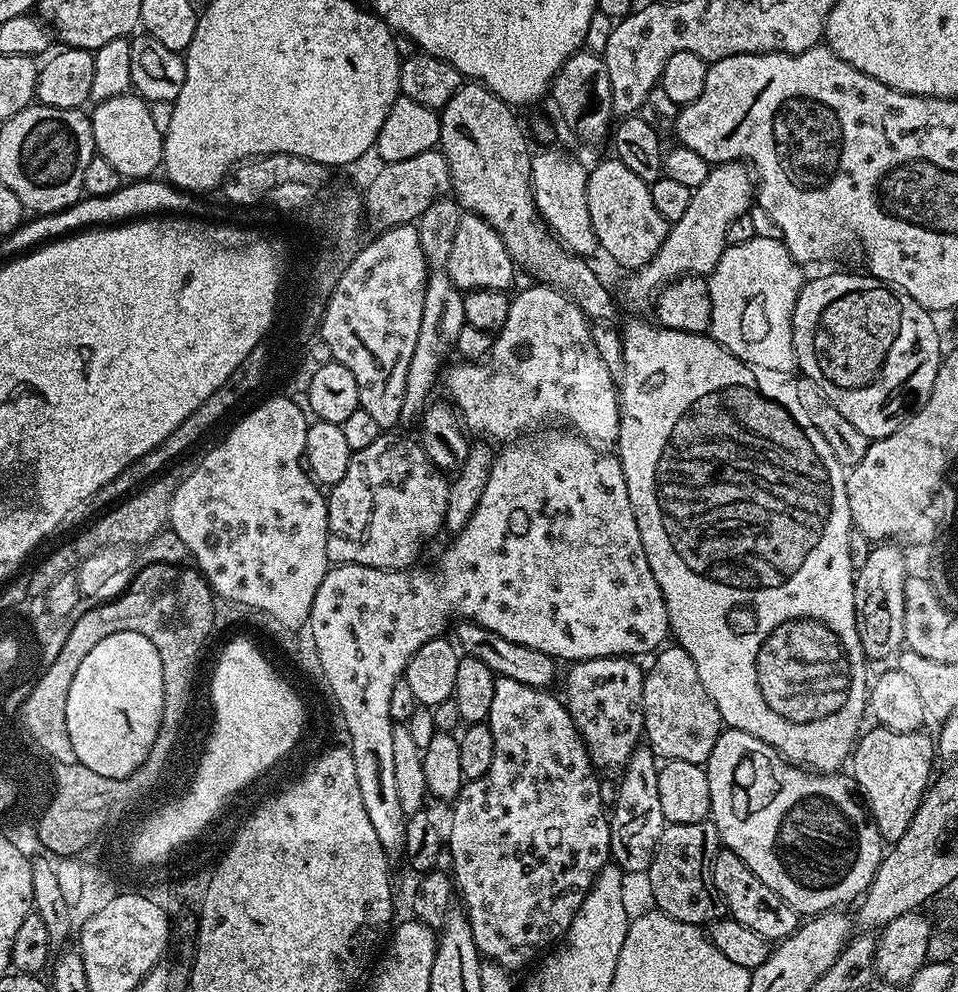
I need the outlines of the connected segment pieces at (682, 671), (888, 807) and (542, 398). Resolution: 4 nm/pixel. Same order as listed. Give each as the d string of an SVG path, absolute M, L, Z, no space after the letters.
M664 646L655 653L652 665L644 673L642 706L644 707L644 736L661 761L681 760L701 766L707 765L722 731L718 706L706 694L694 658L679 646Z
M872 726L857 739L850 757L850 775L862 790L862 799L878 826L880 839L895 842L902 838L910 826L919 804L923 802L930 781L933 779L932 759L937 759L938 748L927 736L927 731L899 732Z
M542 283L532 287L536 288L528 288L511 297L506 326L495 333L492 348L483 360L456 362L443 373L447 399L454 405L465 429L469 433L481 432L485 436L481 437L488 442L511 442L531 433L532 424L548 426L551 420L565 420L568 423L565 425L571 426L585 440L615 441L620 425L618 384L613 373L612 376L608 373L608 364L588 333L588 317L564 292Z

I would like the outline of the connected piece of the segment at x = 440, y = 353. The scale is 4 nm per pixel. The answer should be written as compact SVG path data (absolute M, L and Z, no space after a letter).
M441 198L433 201L415 221L418 242L422 242L425 265L429 269L440 268L440 272L429 271L424 282L422 326L418 329L418 343L414 345L414 358L410 358L410 370L406 370L406 390L400 415L400 424L404 426L415 425L423 416L424 409L433 399L434 380L436 378L437 381L442 369L449 363L448 355L451 357L455 353L458 334L462 334L465 326L463 295L460 289L454 286L447 271L444 271L448 267L450 249L454 246L454 234L458 234L461 215L462 209L455 199Z

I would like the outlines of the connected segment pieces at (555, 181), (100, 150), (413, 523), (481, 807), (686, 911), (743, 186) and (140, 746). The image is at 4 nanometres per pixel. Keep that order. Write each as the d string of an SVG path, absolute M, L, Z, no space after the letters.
M539 150L532 153L530 166L532 197L540 217L569 252L592 258L592 255L597 255L598 245L594 226L590 222L590 210L586 206L588 174L589 169L586 164L584 168L583 162L575 160L572 156L563 156L560 152L539 152Z
M125 94L99 101L95 107L90 112L95 155L110 162L121 178L146 180L155 177L164 159L164 138L158 126L154 126L149 101L139 94Z
M317 420L309 424L306 434L303 461L317 485L336 484L328 501L328 541L326 550L333 565L357 564L371 568L407 570L417 563L416 555L420 547L444 528L446 518L446 498L448 497L449 477L435 468L430 458L415 439L403 440L396 434L382 434L363 454L353 454L340 425L334 422Z
M502 676L497 679L494 686L494 699L486 721L488 728L494 734L494 758L490 761L490 770L486 770L486 774L482 774L477 780L469 780L460 787L460 793L456 795L451 805L450 823L446 828L446 856L447 859L448 856L452 859L450 875L454 881L455 891L458 893L459 903L463 905L464 915L468 917L468 925L476 948L481 957L490 959L495 964L501 964L503 968L509 970L524 968L528 963L531 965L541 953L551 949L568 933L570 922L574 922L574 914L578 914L578 906L582 906L593 882L610 860L610 820L606 815L606 804L604 808L604 800L600 797L597 769L588 757L588 748L580 737L580 731L574 726L563 699L559 695L551 696L552 694L551 691L542 688L531 688L522 682L514 682L514 678Z
M708 820L685 824L665 823L662 838L658 838L658 846L646 873L648 888L656 903L653 905L670 918L678 918L678 922L707 926L713 920L721 919L726 909L716 893L712 877L712 860L717 851L716 827Z
M720 162L709 167L706 182L694 189L690 207L686 214L678 218L668 229L666 242L646 266L635 269L628 280L628 296L636 304L644 304L653 299L666 284L681 276L707 277L718 266L725 250L726 230L734 218L745 215L754 204L754 176L743 163Z
M136 632L110 634L106 638L102 638L102 642L98 642L98 646L94 646L94 650L90 650L90 654L86 654L86 658L82 658L82 666L78 666L78 670L70 682L70 690L66 694L66 730L70 734L72 756L78 762L82 762L82 766L88 767L89 770L95 770L95 772L103 772L102 778L125 780L130 773L144 765L144 760L150 754L150 750L156 741L156 736L160 732L160 723L163 717L164 678L162 659L159 658L158 650L154 648L154 643L150 642L150 638L143 637L142 634Z

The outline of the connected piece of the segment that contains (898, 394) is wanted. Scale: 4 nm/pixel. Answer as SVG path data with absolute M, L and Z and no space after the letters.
M832 272L829 276L816 276L807 281L798 294L798 302L792 311L792 341L796 351L796 363L799 371L812 379L822 390L824 397L843 414L852 425L858 426L862 434L866 434L869 441L881 440L898 426L902 426L914 415L921 406L930 398L930 390L934 390L934 378L938 378L938 370L942 359L942 348L940 352L940 332L936 329L933 313L928 312L914 298L910 298L906 293L901 292L891 286L881 286L879 283L872 282L869 288L860 288L860 280L856 276L840 276Z

